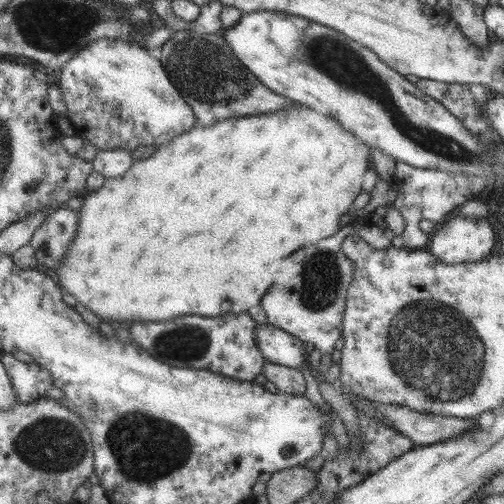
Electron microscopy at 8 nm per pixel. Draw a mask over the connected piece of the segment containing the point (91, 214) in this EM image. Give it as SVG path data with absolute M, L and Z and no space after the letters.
M294 104L292 108L280 112L230 117L210 126L194 126L188 132L159 145L147 159L134 161L121 177L106 178L104 186L84 198L84 204L77 212L78 233L68 247L65 260L61 260L56 269L58 284L64 293L75 296L78 303L90 308L104 320L168 320L182 314L222 317L228 313L248 312L250 306L260 304L260 298L274 284L276 272L280 270L280 262L284 258L338 232L342 215L353 210L354 199L363 192L362 182L366 169L369 168L370 155L371 148L358 136L348 132L334 118L318 114L306 104Z

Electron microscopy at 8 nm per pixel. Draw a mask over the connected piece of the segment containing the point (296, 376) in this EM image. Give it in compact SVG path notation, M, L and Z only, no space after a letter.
M268 360L264 363L263 370L264 376L277 386L279 392L285 392L292 396L305 396L306 380L300 370L274 364Z

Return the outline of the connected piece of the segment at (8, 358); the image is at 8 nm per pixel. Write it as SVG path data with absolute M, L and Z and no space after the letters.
M3 353L1 361L6 367L18 403L32 404L41 396L48 396L46 390L52 388L55 382L49 370L36 362L21 362L11 353Z

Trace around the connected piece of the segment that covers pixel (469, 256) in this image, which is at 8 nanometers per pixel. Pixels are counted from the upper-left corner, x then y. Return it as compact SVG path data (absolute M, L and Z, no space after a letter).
M458 215L448 220L440 230L436 230L436 233L430 236L426 250L446 264L460 264L490 256L495 242L494 226L486 218L472 220L472 218Z

